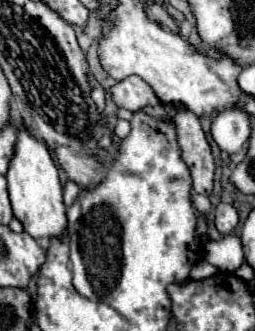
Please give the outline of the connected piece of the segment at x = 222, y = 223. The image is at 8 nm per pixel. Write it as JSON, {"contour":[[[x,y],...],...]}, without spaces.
{"contour":[[[218,204],[215,210],[215,226],[220,234],[232,234],[238,224],[238,212],[230,204]]]}

